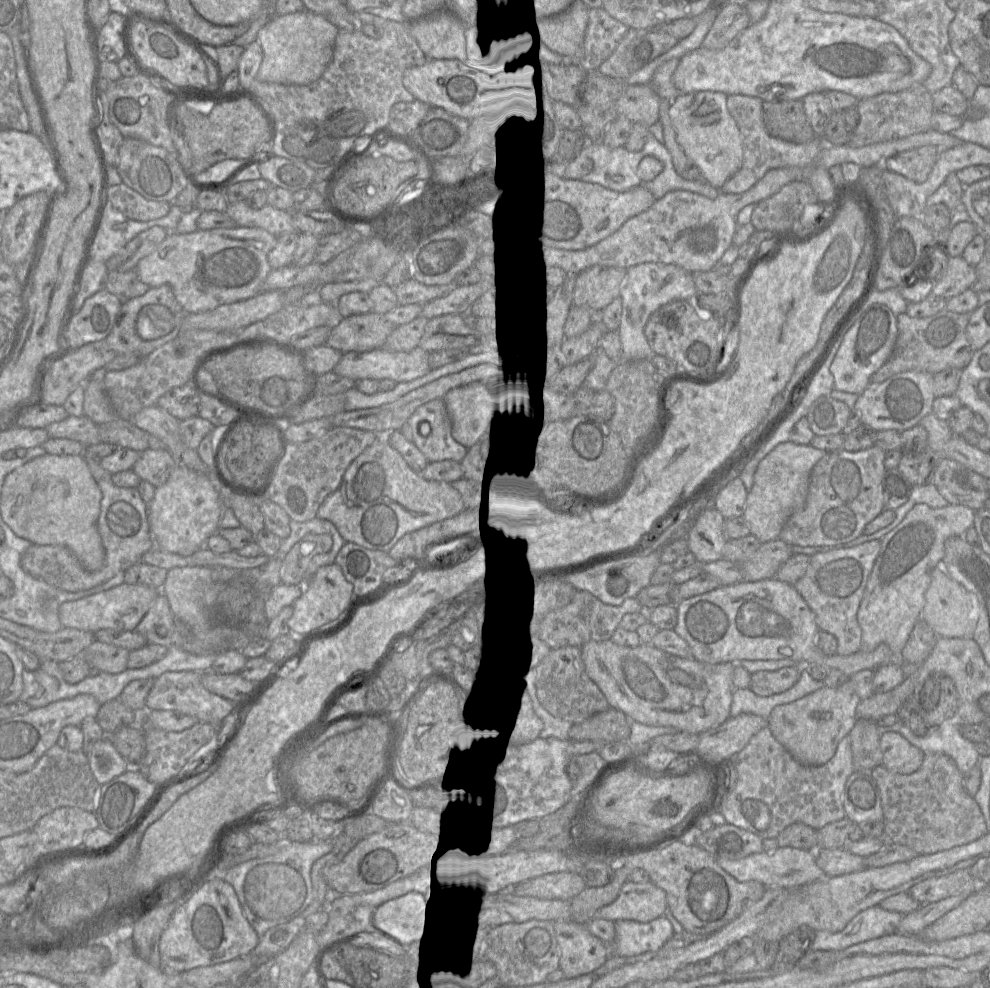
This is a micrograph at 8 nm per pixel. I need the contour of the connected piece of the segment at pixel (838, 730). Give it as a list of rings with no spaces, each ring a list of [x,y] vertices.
[[[850,677],[839,687],[822,688],[788,704],[777,705],[768,719],[768,727],[772,735],[779,741],[793,758],[805,766],[821,766],[827,763],[835,754],[839,742],[849,735],[850,731],[856,724],[856,708],[860,702],[854,684]]]

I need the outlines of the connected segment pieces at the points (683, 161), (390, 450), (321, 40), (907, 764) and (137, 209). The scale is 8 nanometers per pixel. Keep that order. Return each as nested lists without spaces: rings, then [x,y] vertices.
[[[661,99],[659,106],[659,121],[662,124],[664,145],[668,149],[677,174],[689,181],[702,181],[699,168],[686,156],[676,139],[676,132],[669,116],[672,100]]]
[[[377,434],[376,441],[348,466],[339,487],[323,500],[316,516],[333,523],[345,542],[388,553],[405,534],[451,518],[467,508],[466,499],[451,483],[427,480],[414,472],[402,455],[387,442],[386,435]]]
[[[307,9],[274,16],[258,32],[263,60],[256,79],[286,85],[307,85],[321,77],[333,56],[338,28],[325,17]]]
[[[890,731],[881,735],[882,765],[897,774],[911,774],[918,770],[925,754],[901,734]]]
[[[123,183],[109,186],[107,196],[115,209],[135,221],[147,222],[162,218],[171,208],[171,203],[147,200]]]

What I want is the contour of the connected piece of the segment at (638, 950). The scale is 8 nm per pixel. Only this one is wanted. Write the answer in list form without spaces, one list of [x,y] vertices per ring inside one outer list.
[[[663,915],[650,922],[614,921],[615,938],[611,954],[636,956],[659,950],[674,935],[671,922]]]

